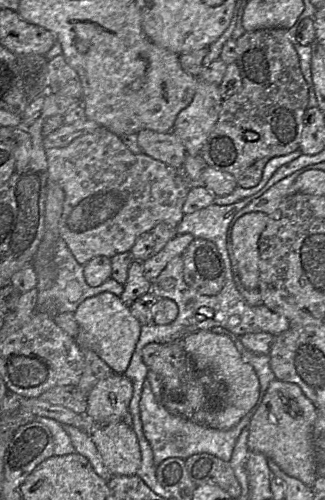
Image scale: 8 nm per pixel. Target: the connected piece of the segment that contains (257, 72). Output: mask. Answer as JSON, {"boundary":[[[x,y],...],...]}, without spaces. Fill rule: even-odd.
{"boundary":[[[259,29],[245,32],[236,40],[235,64],[242,78],[242,89],[222,101],[219,118],[201,150],[208,166],[230,173],[242,188],[258,185],[270,159],[299,149],[309,87],[287,30]],[[247,131],[257,133],[258,139],[246,140]]]}

